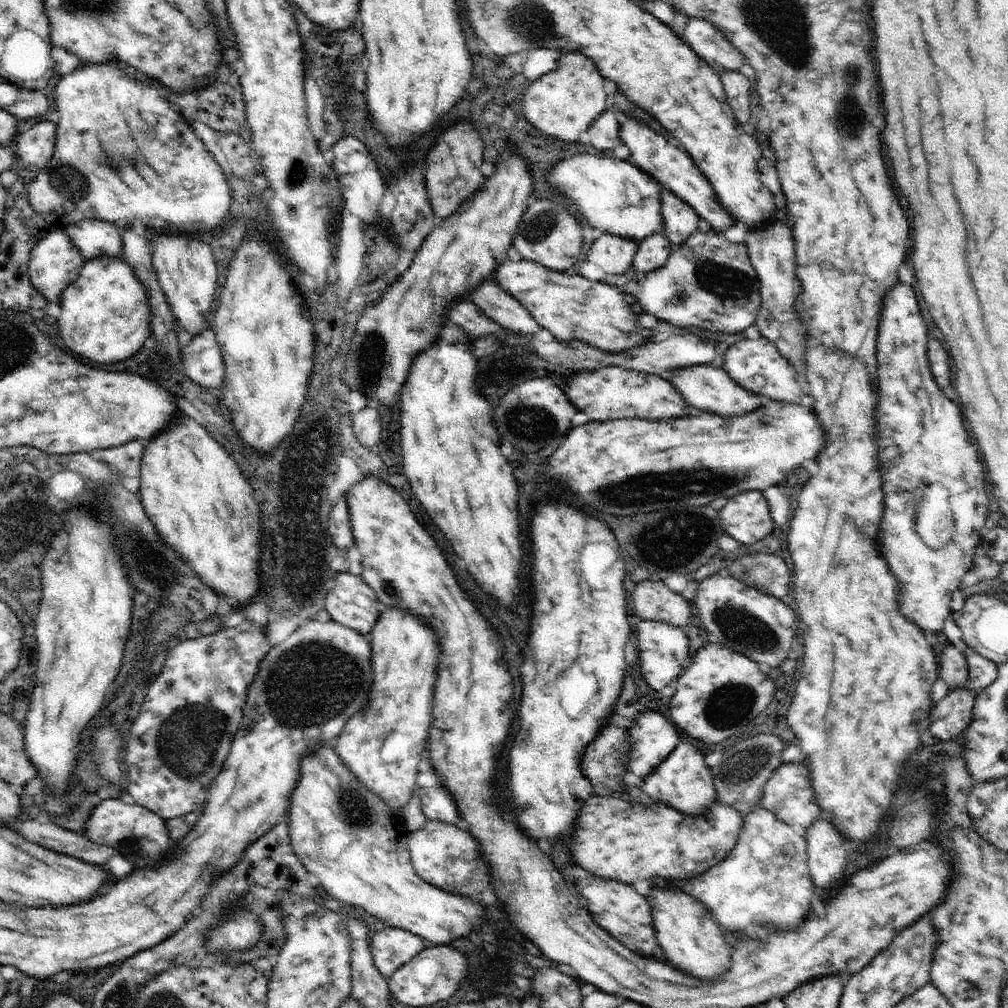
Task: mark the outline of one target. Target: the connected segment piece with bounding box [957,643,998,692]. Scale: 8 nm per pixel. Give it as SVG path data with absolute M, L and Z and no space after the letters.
M964 643L957 645L957 647L965 654L967 660L968 682L965 687L978 692L990 686L990 683L994 682L996 678L998 665L976 653L975 650L972 650Z

